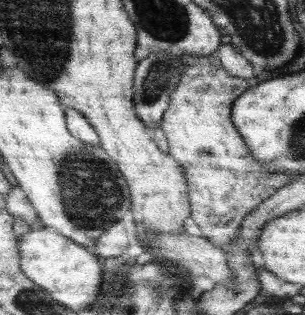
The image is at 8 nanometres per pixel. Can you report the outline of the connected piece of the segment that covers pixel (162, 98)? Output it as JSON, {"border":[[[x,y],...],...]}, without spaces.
{"border":[[[165,51],[150,53],[146,58],[138,60],[133,77],[133,106],[137,116],[149,131],[161,125],[164,112],[170,101],[170,92],[173,92],[184,66],[181,56]]]}

